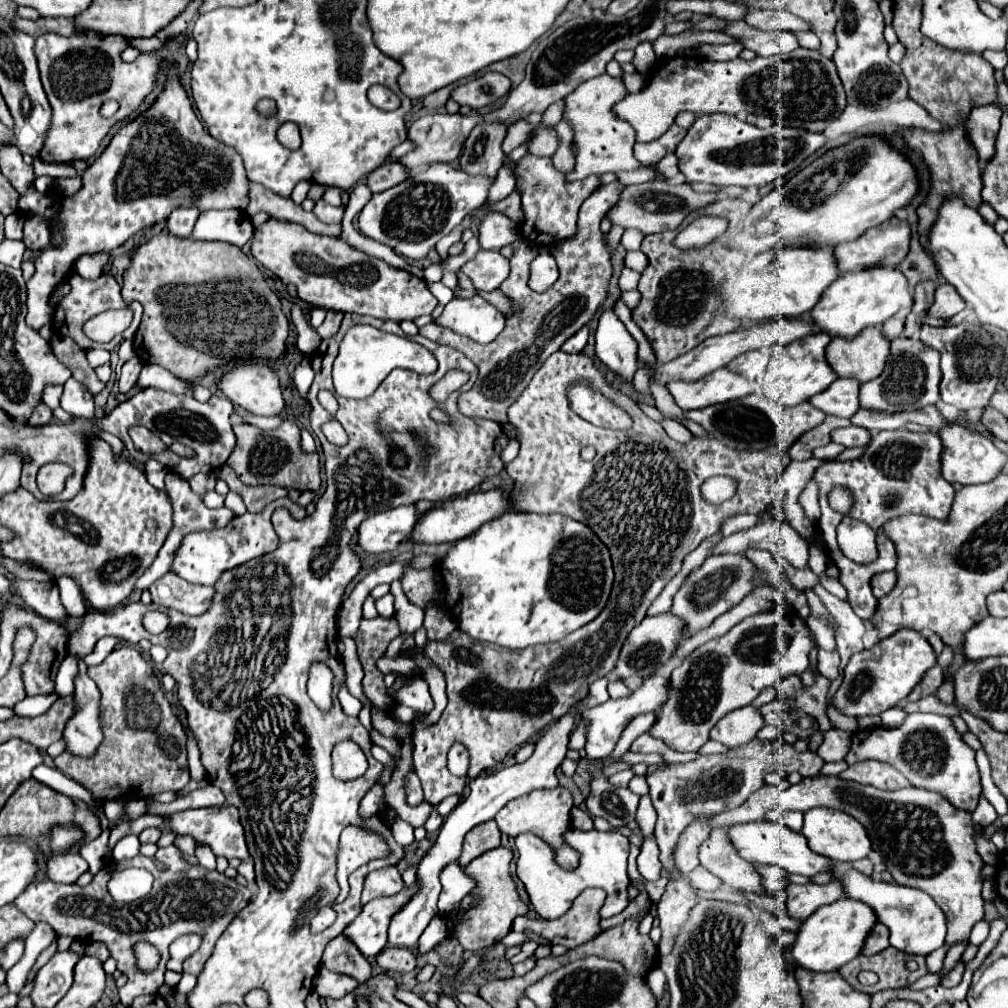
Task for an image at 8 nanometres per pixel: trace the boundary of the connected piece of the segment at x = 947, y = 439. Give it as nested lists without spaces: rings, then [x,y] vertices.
[[[948,422],[938,436],[942,438],[942,476],[949,483],[960,483],[963,486],[982,484],[996,478],[1006,462],[1006,456],[992,444],[992,440],[974,428],[958,422]]]

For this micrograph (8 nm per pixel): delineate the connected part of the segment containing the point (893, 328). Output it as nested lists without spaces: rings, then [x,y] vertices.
[[[890,318],[890,322],[886,322],[886,326],[882,326],[882,334],[886,334],[886,338],[894,340],[902,334],[904,330],[904,320],[898,320],[898,318]]]

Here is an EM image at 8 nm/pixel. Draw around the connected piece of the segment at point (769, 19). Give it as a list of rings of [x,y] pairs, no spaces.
[[[754,10],[746,16],[746,22],[760,30],[812,30],[810,22],[802,22],[802,18],[784,10]]]

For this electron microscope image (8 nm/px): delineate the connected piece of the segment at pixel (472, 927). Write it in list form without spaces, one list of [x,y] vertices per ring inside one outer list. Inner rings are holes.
[[[504,846],[488,850],[486,854],[474,858],[466,866],[466,874],[476,882],[476,886],[470,890],[470,894],[474,898],[478,898],[478,902],[464,914],[462,922],[458,926],[454,926],[454,934],[456,934],[458,942],[462,944],[462,948],[468,952],[480,952],[484,948],[494,946],[510,932],[514,918],[528,912],[528,906],[524,902],[520,902],[516,886],[510,878],[508,864],[512,860],[512,850],[506,850],[506,852],[508,852],[508,856],[504,856]]]

